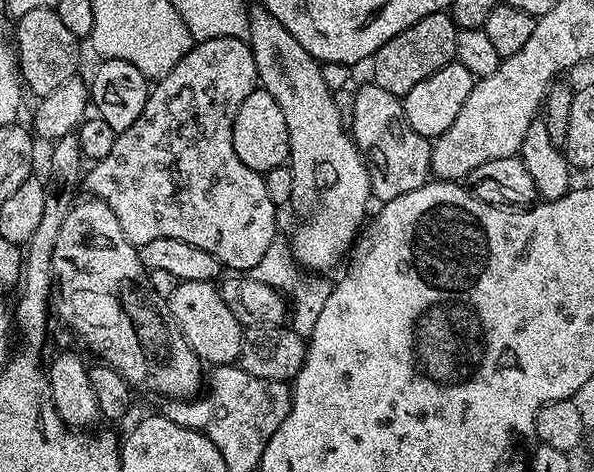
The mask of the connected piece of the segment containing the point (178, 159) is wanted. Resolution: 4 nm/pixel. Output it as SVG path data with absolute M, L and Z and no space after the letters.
M210 38L193 43L192 49L149 91L146 110L138 114L138 122L134 122L134 126L119 133L110 154L106 154L106 158L95 161L89 167L92 169L89 172L87 169L82 176L83 187L89 188L92 191L89 193L95 199L106 202L106 206L114 210L114 218L118 218L131 244L139 246L146 242L154 242L154 238L178 238L178 242L190 242L190 246L198 246L198 250L206 250L206 254L214 254L214 258L218 258L225 269L232 268L228 270L239 270L244 274L248 274L251 268L265 257L266 250L270 249L271 244L278 239L278 232L276 232L278 206L270 202L270 194L266 194L263 175L250 170L250 166L246 166L246 162L242 162L238 154L234 154L234 118L238 114L238 106L242 106L244 99L257 91L257 88L256 63L249 41L238 38Z

